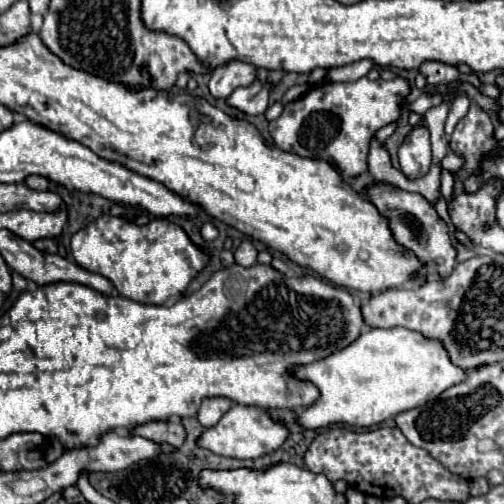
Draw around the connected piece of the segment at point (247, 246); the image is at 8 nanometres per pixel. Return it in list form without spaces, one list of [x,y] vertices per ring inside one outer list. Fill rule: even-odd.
[[[243,240],[235,250],[235,262],[241,266],[253,266],[257,262],[257,250],[251,244],[251,240]]]

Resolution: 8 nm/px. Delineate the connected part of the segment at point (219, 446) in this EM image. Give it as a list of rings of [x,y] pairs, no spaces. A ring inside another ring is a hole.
[[[235,402],[215,426],[203,430],[203,434],[197,438],[197,444],[205,450],[211,450],[213,454],[245,460],[245,458],[259,458],[263,454],[277,450],[285,442],[287,434],[289,434],[287,428],[281,422],[271,420],[271,416],[265,410]]]

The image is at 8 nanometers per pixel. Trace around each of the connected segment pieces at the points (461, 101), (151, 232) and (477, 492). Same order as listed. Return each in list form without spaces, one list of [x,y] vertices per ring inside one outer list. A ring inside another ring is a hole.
[[[457,96],[451,104],[451,108],[449,108],[449,118],[447,118],[447,124],[445,124],[447,136],[453,132],[455,124],[467,114],[467,110],[469,110],[469,98],[467,96]]]
[[[101,216],[71,238],[75,262],[113,282],[117,292],[141,304],[165,304],[169,296],[181,296],[189,282],[207,262],[207,254],[197,248],[185,230],[167,218],[153,218],[145,226],[135,226],[123,218]]]
[[[475,478],[475,480],[471,480],[469,482],[469,492],[471,492],[471,496],[483,496],[483,494],[487,494],[489,492],[489,480],[485,480],[485,478]]]

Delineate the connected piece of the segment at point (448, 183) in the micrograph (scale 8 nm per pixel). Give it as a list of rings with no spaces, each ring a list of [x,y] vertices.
[[[443,170],[443,174],[441,174],[441,194],[443,194],[447,204],[449,204],[449,198],[453,198],[453,182],[455,182],[453,174]]]

